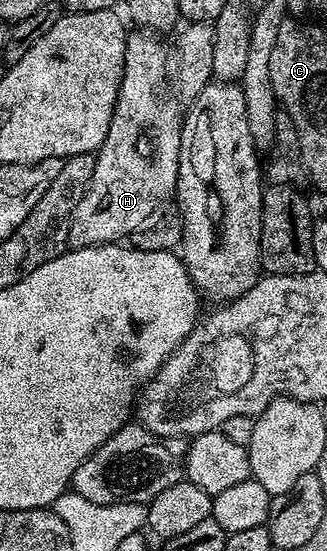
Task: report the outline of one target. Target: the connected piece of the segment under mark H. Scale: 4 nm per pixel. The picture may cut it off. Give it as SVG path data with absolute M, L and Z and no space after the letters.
M130 31L126 34L124 71L118 98L114 104L112 123L108 127L104 143L94 158L90 186L86 188L86 194L80 199L74 214L70 216L66 240L69 248L83 249L93 245L113 245L121 242L129 238L132 231L136 231L136 226L148 216L149 212L175 196L178 188L183 114L180 109L178 113L179 102L168 92L168 49L158 41L161 40L149 31Z

